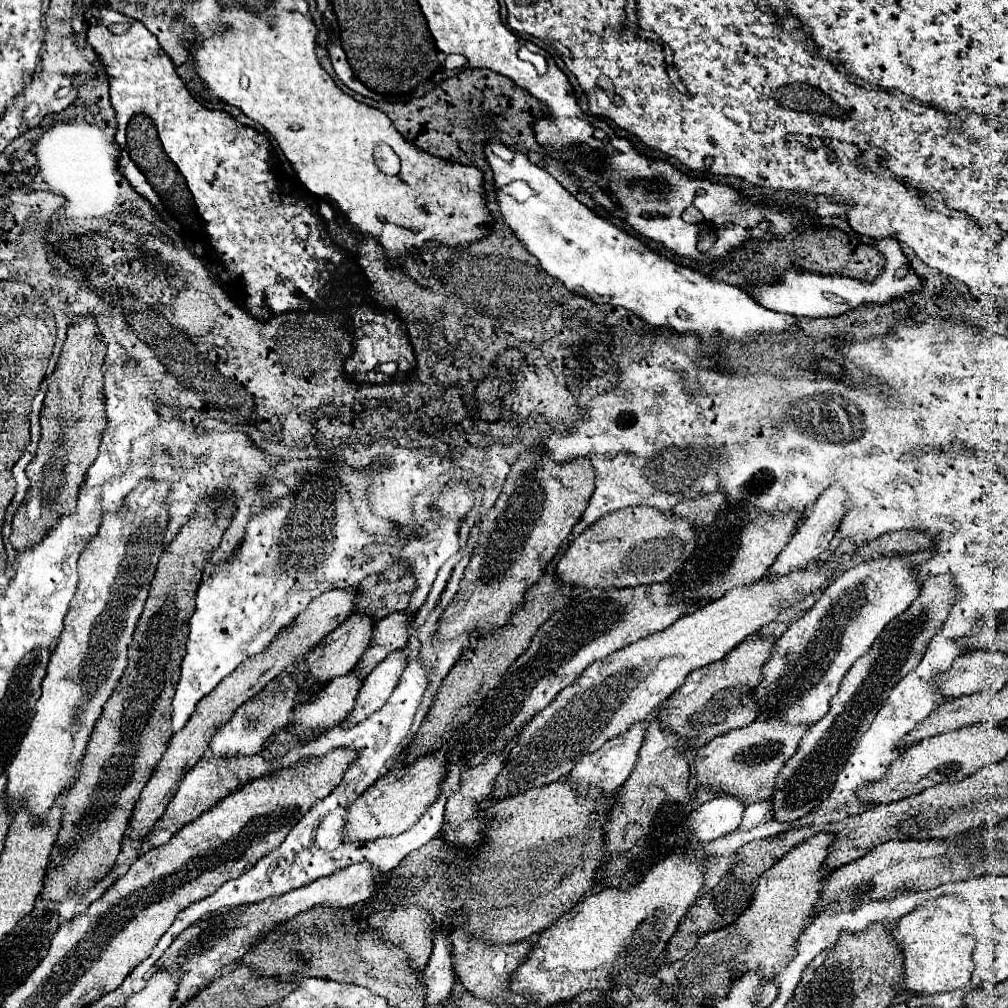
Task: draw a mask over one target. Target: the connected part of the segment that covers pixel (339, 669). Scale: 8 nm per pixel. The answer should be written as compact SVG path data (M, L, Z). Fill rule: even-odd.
M351 614L337 630L333 630L329 636L325 636L319 646L315 648L315 652L307 658L307 676L315 676L315 680L323 680L329 682L337 676L347 674L349 670L355 668L355 664L359 662L359 656L367 650L371 636L373 636L373 628L375 628L377 620L371 620L363 614Z

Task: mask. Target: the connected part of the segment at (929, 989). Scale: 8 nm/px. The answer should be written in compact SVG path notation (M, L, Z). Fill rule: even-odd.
M945 894L935 900L927 900L903 916L893 938L899 942L905 954L905 990L911 994L939 994L963 988L973 972L971 954L977 944L973 928L973 910L957 896Z

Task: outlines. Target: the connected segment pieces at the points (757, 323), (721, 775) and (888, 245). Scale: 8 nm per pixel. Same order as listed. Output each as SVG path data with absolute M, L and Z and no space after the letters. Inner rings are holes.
M485 148L487 164L493 170L493 188L495 198L499 200L499 212L503 216L505 226L519 238L519 242L535 256L541 264L541 268L555 280L561 280L567 290L589 298L591 302L611 302L613 306L623 306L643 318L647 324L655 328L671 326L679 334L697 332L703 338L713 338L715 334L721 334L725 340L741 340L747 342L747 338L755 338L761 332L785 332L789 326L795 326L795 316L779 314L773 310L763 308L757 304L751 296L747 296L745 290L739 286L729 286L725 282L715 282L707 276L703 276L697 270L679 266L655 252L651 252L641 240L627 234L625 230L613 226L609 220L597 216L593 210L589 210L585 204L581 204L575 196L571 196L551 174L547 174L543 168L529 162L529 158L523 152L515 150L515 156L511 162L501 160L497 154L491 152L491 148ZM516 180L522 180L535 192L524 202L517 202L513 196L503 192L503 186Z
M755 720L723 736L715 736L715 740L709 740L705 746L699 748L699 760L695 764L695 782L709 784L711 788L723 788L725 794L739 796L747 804L771 798L777 774L795 754L799 740L807 730L807 724L793 726L781 720Z
M887 238L887 240L881 240L881 254L885 256L887 260L887 268L901 268L907 264L907 258L903 256L901 252L901 246L895 244L897 240L895 238Z

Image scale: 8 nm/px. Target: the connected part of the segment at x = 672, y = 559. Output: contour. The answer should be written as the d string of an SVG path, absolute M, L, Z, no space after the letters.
M635 506L615 510L607 516L601 516L595 524L591 524L579 538L575 538L567 552L557 562L557 576L565 584L585 586L585 588L629 588L639 584L655 584L667 582L679 570L683 570L683 562L691 560L695 554L695 526L689 518L679 518L671 512L659 512L649 506Z

